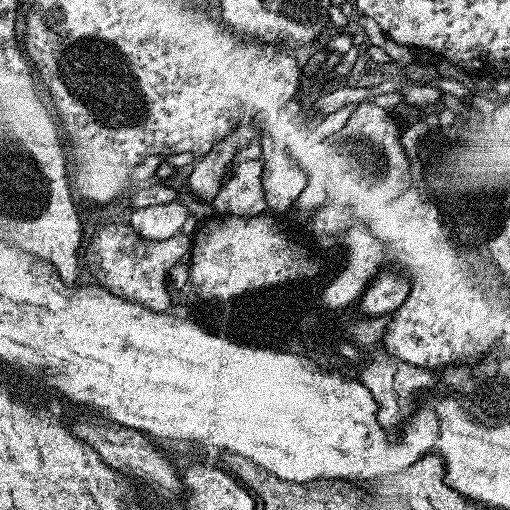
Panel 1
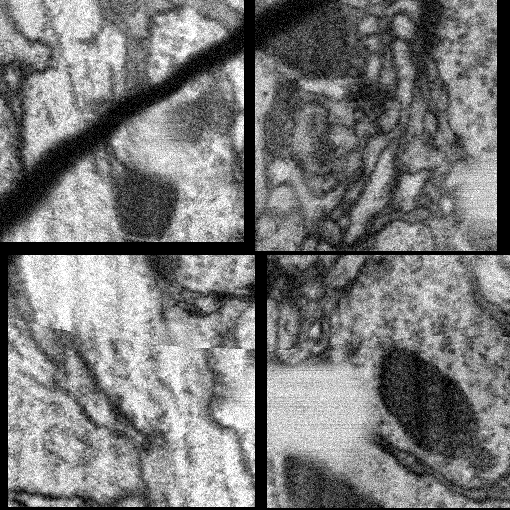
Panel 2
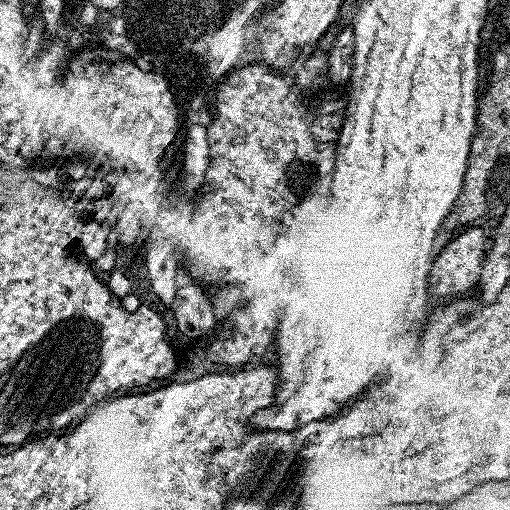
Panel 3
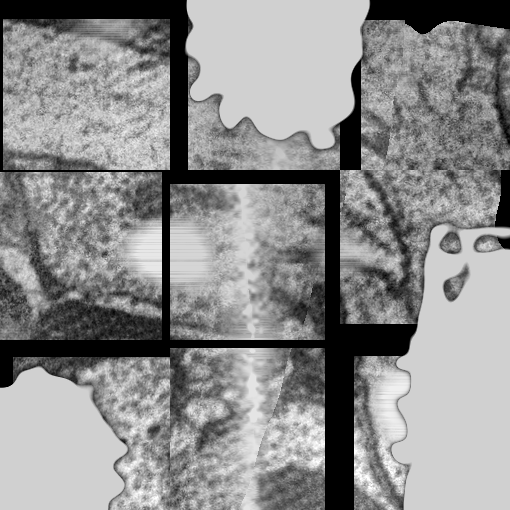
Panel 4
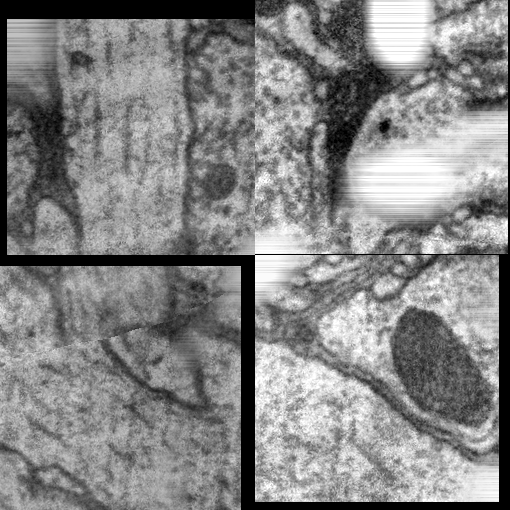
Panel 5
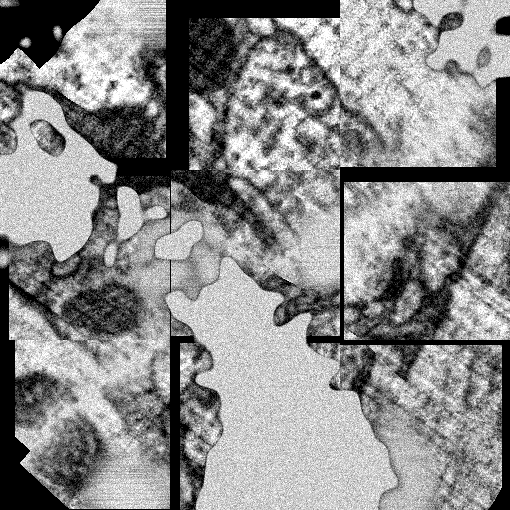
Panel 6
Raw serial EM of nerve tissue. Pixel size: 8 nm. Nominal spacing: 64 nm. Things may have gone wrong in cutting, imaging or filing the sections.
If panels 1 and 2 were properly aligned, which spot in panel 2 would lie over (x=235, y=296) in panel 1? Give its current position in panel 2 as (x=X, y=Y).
(x=169, y=235)

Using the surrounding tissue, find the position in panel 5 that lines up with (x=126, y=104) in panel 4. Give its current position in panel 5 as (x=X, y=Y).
(x=117, y=117)

